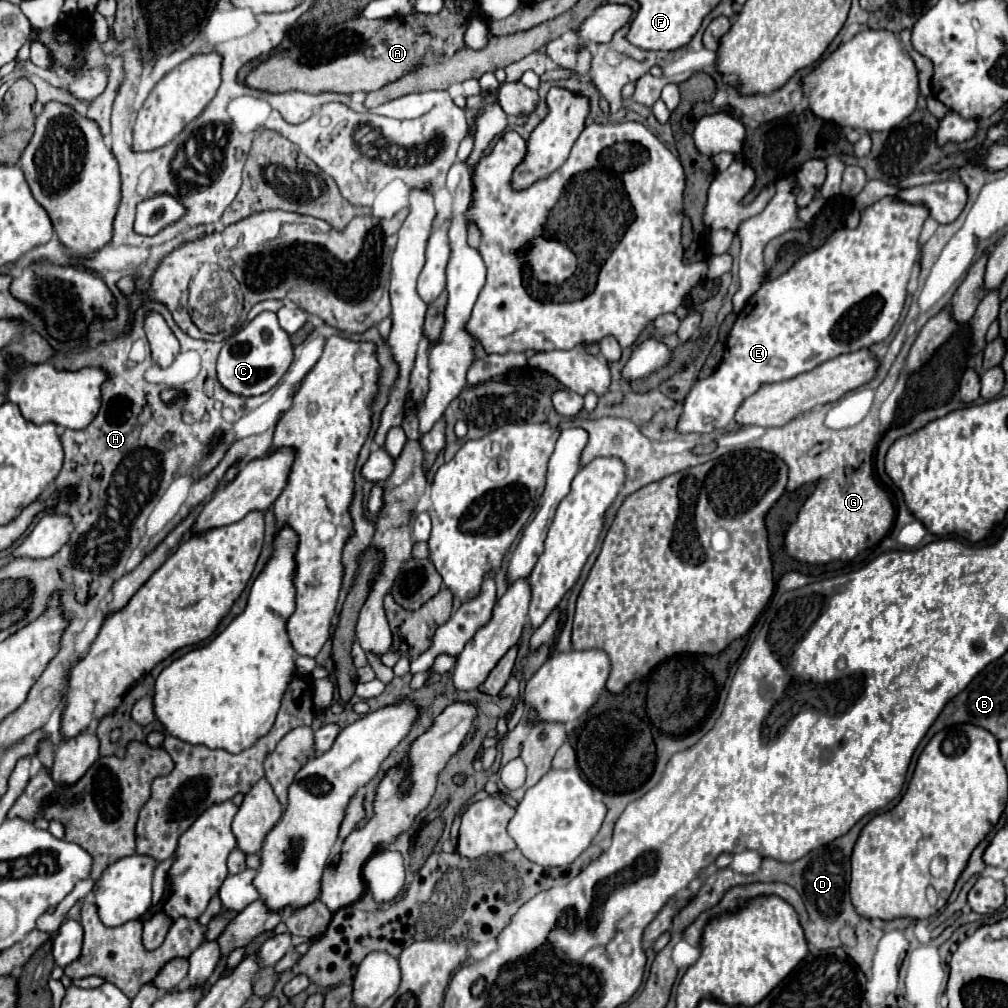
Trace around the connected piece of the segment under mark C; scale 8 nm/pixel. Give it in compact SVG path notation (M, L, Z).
M262 311L248 325L238 329L224 341L224 347L218 357L218 381L230 393L252 397L270 391L282 375L288 371L294 359L294 347L290 335L280 327L276 313Z

